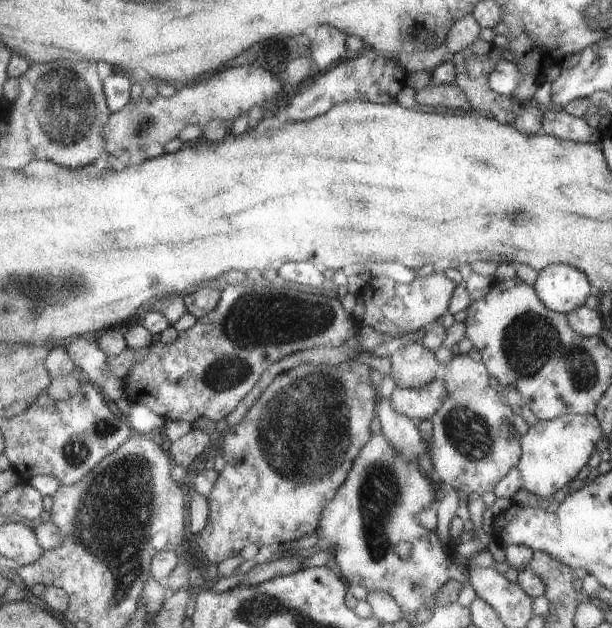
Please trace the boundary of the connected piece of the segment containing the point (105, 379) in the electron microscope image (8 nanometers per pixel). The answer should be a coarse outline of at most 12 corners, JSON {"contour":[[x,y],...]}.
{"contour":[[97,340],[66,342],[65,349],[90,383],[113,401],[124,392]]}

